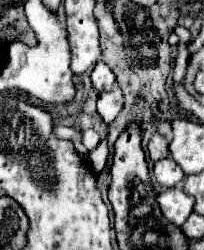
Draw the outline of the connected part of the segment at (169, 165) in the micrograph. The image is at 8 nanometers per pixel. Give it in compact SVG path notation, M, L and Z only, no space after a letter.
M166 157L154 163L154 177L162 187L174 187L184 179L184 173L170 157Z

